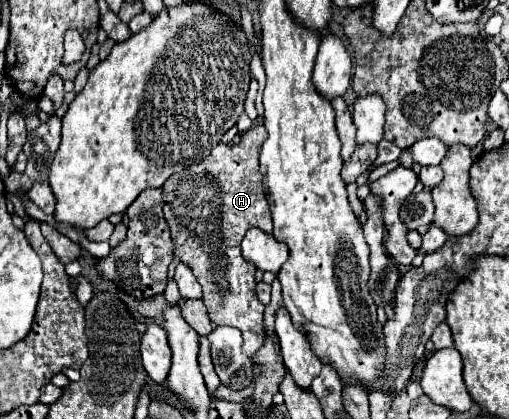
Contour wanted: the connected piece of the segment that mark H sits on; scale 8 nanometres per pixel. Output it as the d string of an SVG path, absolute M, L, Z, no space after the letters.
M253 125L249 131L241 135L239 145L219 143L215 149L211 149L209 157L205 157L197 165L191 165L171 175L163 185L163 213L173 237L175 257L179 257L181 263L185 263L201 283L203 287L201 301L207 307L207 315L211 323L231 325L243 333L243 353L247 357L253 357L259 351L259 347L265 343L265 331L263 331L265 307L255 297L255 279L253 279L255 267L247 263L241 253L241 241L247 229L257 227L266 233L273 232L271 211L259 173L259 149L265 139L267 139L265 127Z

